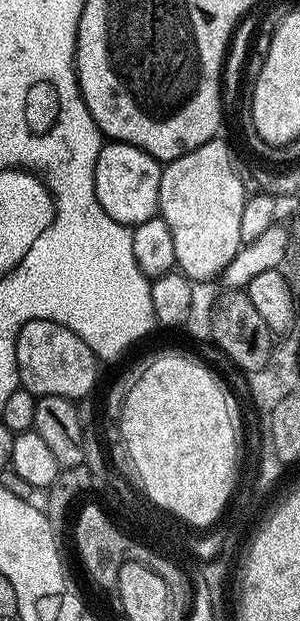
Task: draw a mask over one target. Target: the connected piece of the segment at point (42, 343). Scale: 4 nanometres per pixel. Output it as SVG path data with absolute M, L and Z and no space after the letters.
M35 318L22 324L16 337L16 373L20 375L20 386L37 396L62 396L81 400L96 386L96 366L98 367L96 353L61 322Z

